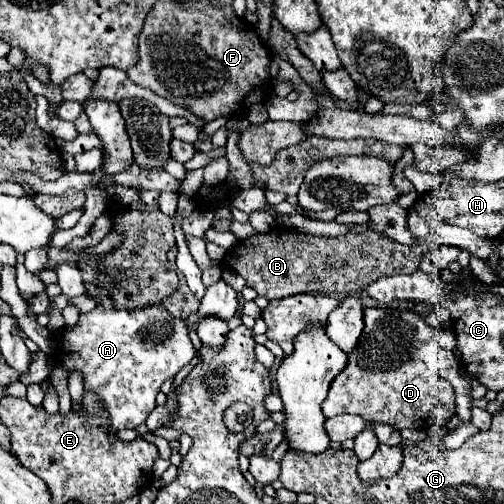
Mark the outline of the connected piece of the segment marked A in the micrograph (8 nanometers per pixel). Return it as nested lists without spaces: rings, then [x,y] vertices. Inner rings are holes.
[[[96,306],[88,314],[80,314],[80,320],[72,328],[64,328],[60,336],[60,364],[68,370],[80,370],[84,374],[84,388],[94,390],[102,402],[104,408],[110,414],[110,426],[114,430],[124,428],[136,428],[146,422],[148,414],[156,408],[156,394],[164,380],[174,378],[182,366],[186,366],[192,356],[194,348],[188,338],[188,328],[180,318],[170,316],[164,308],[152,306],[152,308],[140,308],[140,310],[104,310],[102,306]]]

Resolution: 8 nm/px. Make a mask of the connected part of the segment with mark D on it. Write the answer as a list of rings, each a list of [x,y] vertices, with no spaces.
[[[366,308],[362,336],[358,338],[356,348],[348,354],[346,368],[330,384],[322,404],[324,416],[358,414],[372,422],[394,424],[398,430],[424,430],[436,424],[446,424],[456,413],[462,421],[470,422],[472,405],[468,396],[471,386],[460,377],[461,364],[452,350],[433,345],[433,352],[428,352],[428,344],[424,343],[434,336],[436,330],[430,328],[420,314],[408,310]]]

